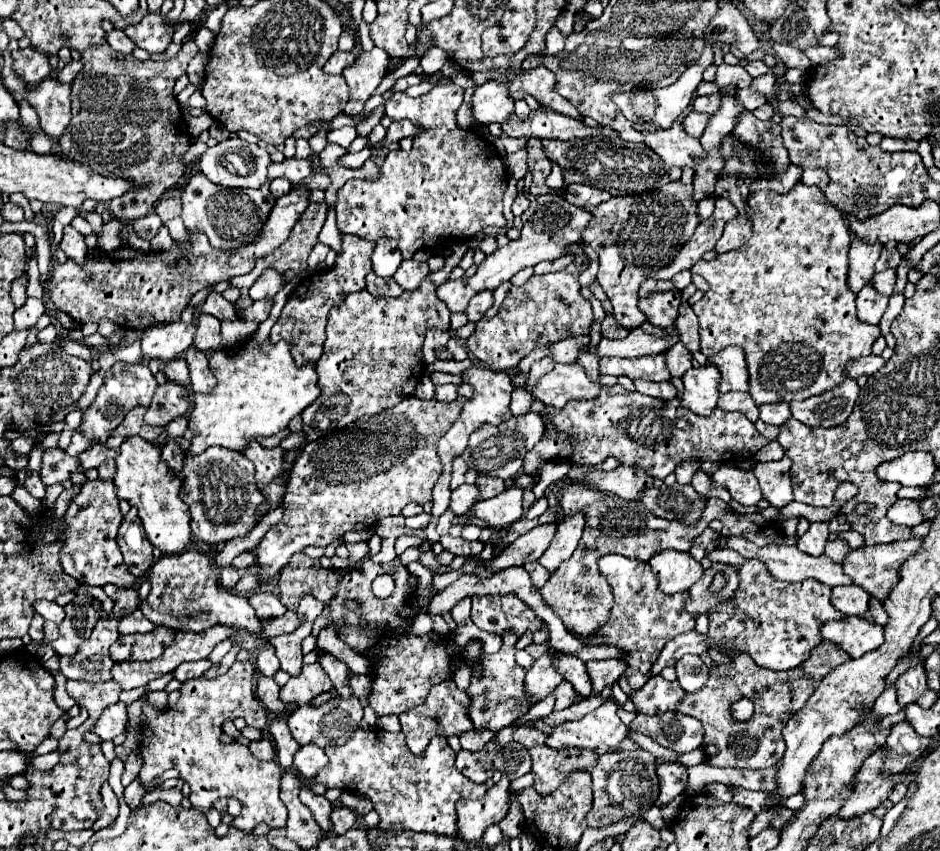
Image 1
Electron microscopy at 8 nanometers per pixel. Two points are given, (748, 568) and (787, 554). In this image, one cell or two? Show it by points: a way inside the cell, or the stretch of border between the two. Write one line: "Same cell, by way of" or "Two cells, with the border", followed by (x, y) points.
Two cells, with the border (727, 548), (737, 551), (743, 558), (759, 559), (766, 565), (772, 577), (780, 581), (797, 583), (806, 579), (813, 579), (832, 588)

